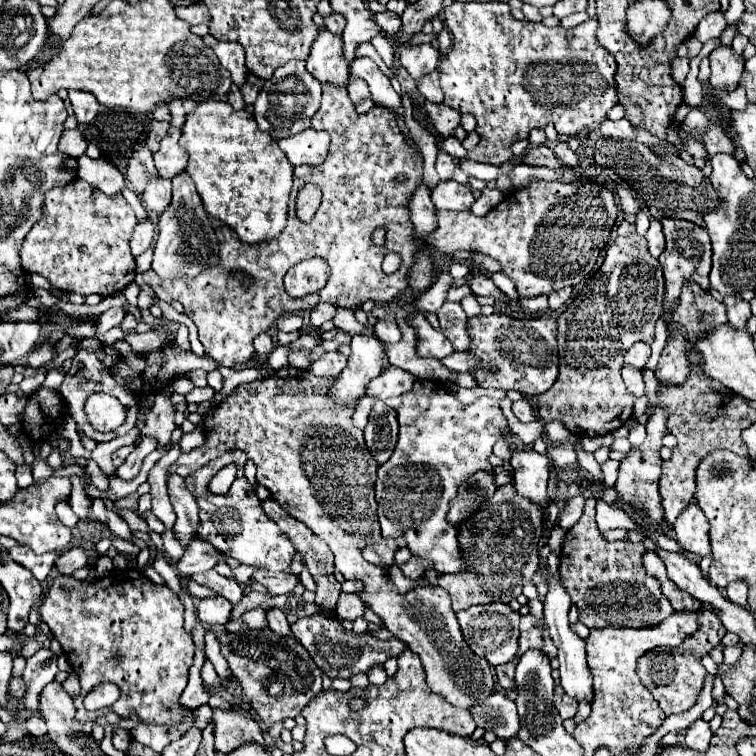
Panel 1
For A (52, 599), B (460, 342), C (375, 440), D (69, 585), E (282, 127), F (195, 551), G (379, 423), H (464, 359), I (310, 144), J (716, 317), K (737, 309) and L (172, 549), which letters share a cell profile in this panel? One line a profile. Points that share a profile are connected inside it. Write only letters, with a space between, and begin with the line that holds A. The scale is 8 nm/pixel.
A D
B
C G
E
F
H
I
J
K
L

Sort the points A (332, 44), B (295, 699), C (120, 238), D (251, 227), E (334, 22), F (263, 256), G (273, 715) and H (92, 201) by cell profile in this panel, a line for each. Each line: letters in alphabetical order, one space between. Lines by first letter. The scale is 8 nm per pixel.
A
B G
C H
D
E
F

